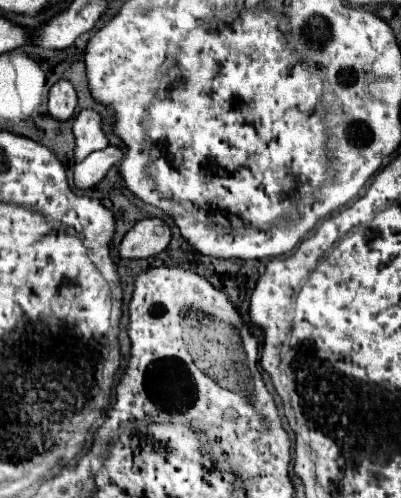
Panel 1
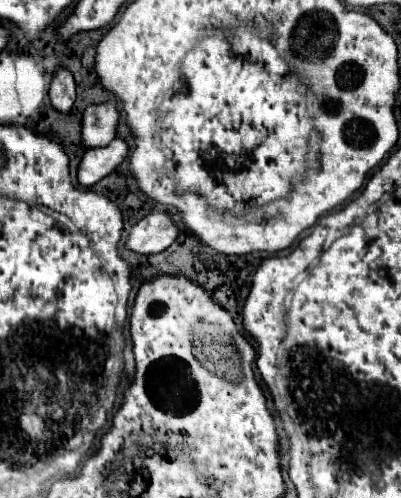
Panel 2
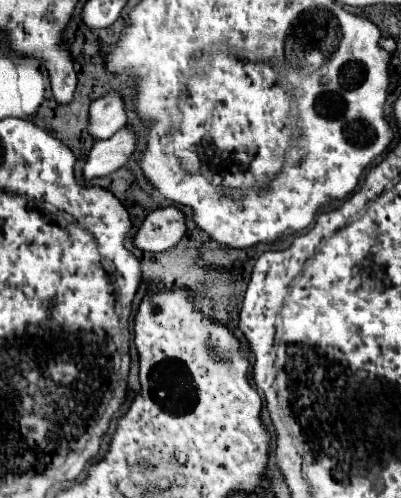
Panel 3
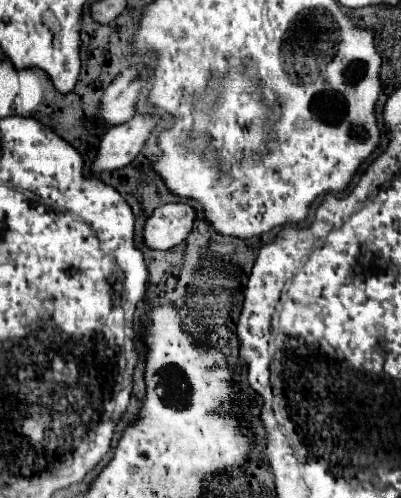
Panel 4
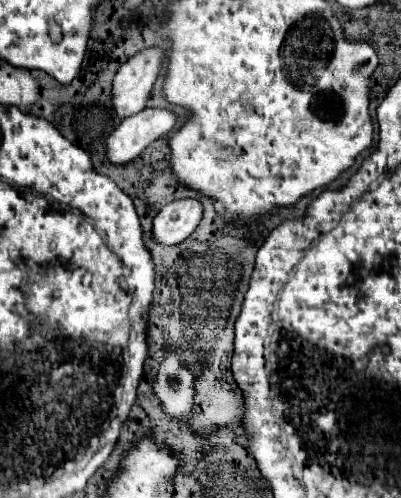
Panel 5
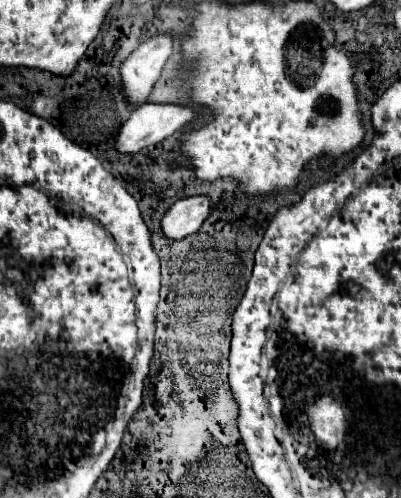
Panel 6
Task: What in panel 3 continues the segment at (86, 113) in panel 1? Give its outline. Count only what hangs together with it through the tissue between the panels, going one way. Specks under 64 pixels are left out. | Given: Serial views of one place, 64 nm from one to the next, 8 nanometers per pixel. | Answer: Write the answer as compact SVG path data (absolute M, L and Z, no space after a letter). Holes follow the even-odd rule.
M110 92L90 104L90 122L88 122L88 134L94 140L106 140L114 136L116 130L120 130L126 124L126 112L122 96L116 92Z

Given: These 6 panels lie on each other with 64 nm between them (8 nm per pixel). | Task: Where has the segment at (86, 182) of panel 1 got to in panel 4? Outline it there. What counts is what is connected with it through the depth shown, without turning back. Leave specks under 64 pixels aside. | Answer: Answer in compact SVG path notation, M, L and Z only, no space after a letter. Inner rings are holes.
M134 116L126 124L110 128L98 144L98 152L90 170L94 174L102 174L128 166L148 140L148 134L156 122L156 116Z

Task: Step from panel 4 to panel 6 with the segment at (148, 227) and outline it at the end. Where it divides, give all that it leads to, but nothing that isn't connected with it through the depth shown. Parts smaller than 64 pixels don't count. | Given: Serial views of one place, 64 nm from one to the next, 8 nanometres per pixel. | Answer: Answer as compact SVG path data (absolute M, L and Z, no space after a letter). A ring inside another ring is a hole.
M204 196L182 198L174 202L160 220L162 234L170 240L182 240L196 234L202 222L210 216L210 200Z

